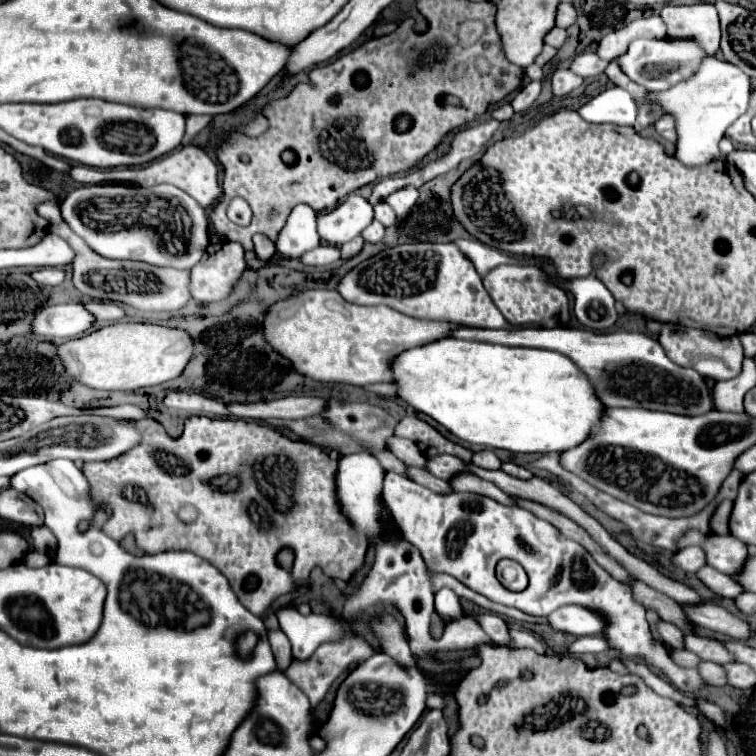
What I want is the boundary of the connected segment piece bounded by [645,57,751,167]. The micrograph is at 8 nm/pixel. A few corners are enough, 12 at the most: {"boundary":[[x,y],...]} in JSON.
{"boundary":[[717,57],[645,95],[675,119],[673,157],[725,161],[719,141],[747,111],[749,77]]}

